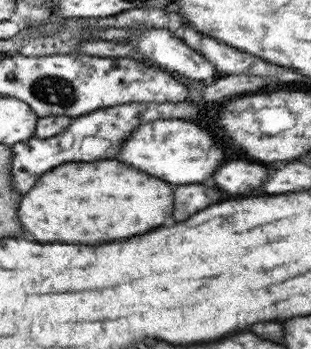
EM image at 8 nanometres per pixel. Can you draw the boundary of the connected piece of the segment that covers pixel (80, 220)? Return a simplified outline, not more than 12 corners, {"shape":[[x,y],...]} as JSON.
{"shape":[[121,160],[71,162],[23,196],[37,242],[105,244],[173,212]]}

